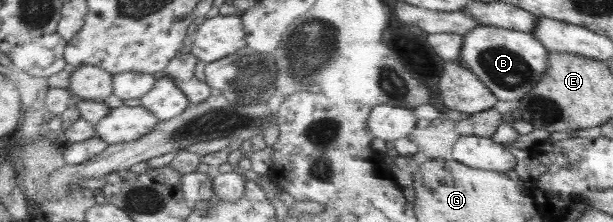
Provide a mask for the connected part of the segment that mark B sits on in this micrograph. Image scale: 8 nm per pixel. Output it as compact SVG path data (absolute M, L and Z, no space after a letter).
M480 26L465 35L466 43L460 59L467 61L469 68L478 74L478 77L499 97L502 101L520 101L527 98L534 88L540 85L549 73L549 60L551 51L544 46L541 40L532 32L523 32L517 29L508 29L496 26Z

